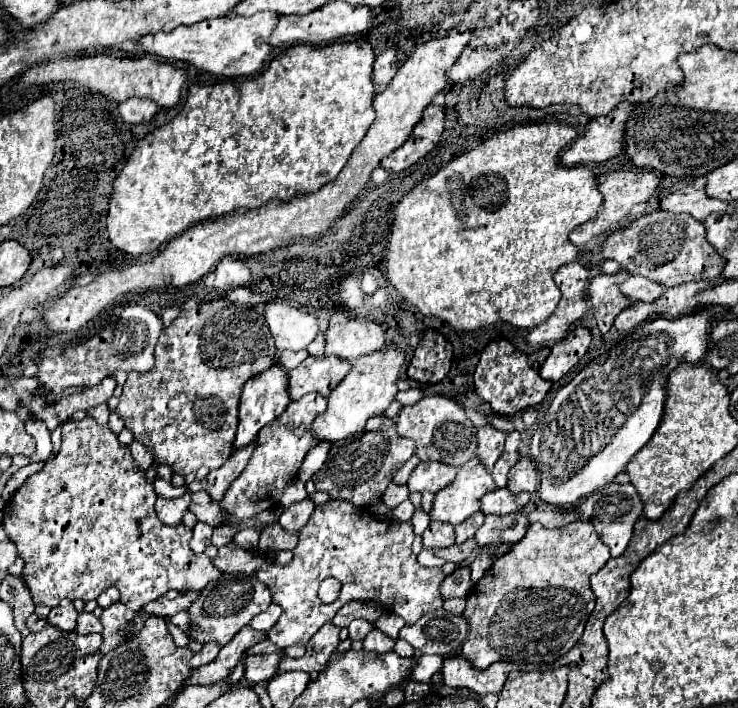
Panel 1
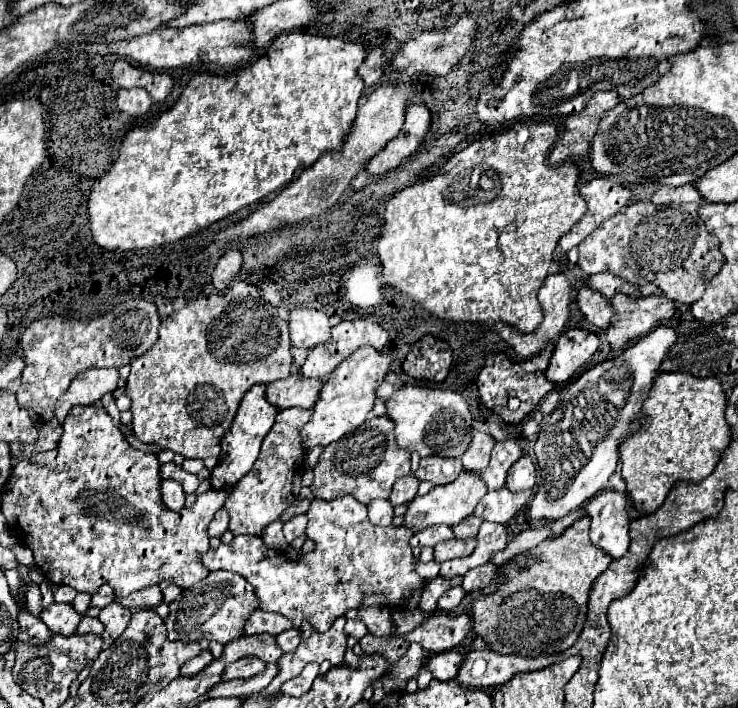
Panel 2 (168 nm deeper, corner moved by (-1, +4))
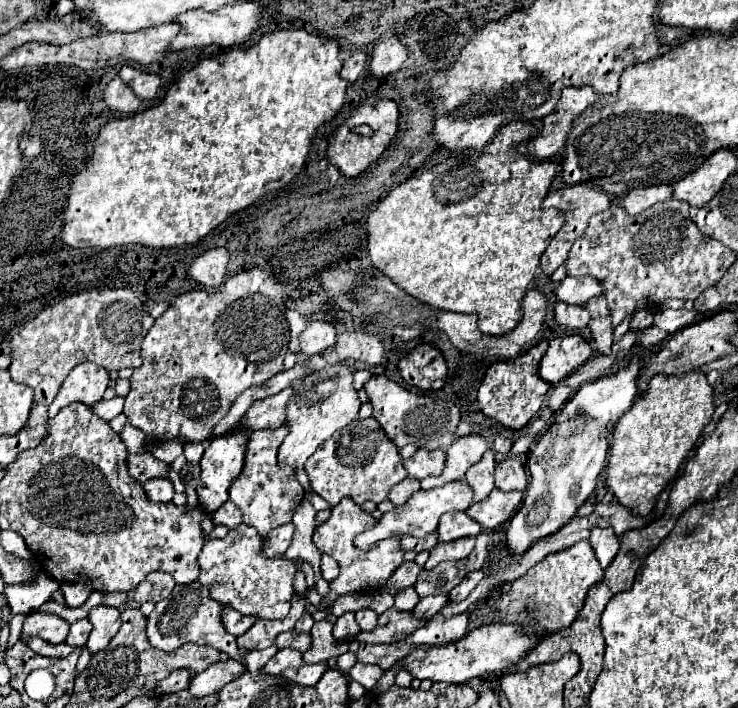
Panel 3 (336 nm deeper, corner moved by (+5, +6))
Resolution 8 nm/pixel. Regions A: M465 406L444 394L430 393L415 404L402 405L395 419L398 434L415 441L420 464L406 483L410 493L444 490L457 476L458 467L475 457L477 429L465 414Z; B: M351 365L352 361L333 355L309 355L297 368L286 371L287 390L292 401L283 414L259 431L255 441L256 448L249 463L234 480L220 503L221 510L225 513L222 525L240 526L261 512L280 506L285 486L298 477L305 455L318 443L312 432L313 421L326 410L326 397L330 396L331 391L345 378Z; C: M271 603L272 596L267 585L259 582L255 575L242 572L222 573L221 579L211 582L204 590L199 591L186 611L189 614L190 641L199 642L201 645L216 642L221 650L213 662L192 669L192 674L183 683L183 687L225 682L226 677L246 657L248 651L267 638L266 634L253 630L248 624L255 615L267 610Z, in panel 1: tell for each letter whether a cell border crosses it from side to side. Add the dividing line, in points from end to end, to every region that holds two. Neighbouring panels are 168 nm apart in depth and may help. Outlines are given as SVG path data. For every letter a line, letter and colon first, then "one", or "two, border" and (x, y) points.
A: two, border (420, 461), (436, 460), (457, 467)
B: two, border (325, 397), (320, 393), (309, 392), (299, 399), (292, 401)
C: two, border (247, 626), (245, 625), (221, 647)

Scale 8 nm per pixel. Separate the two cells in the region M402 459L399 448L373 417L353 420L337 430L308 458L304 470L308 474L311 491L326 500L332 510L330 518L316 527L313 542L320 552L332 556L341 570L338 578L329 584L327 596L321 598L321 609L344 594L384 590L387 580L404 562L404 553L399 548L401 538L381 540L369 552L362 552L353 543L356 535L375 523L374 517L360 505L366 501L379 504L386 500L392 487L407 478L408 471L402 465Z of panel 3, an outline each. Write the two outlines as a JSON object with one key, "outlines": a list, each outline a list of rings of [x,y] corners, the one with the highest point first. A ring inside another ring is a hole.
{"outlines":[[[[373,417],[364,420],[353,420],[351,424],[334,432],[333,436],[314,451],[304,466],[311,484],[311,491],[321,496],[330,507],[334,507],[343,499],[352,499],[356,504],[371,501],[379,504],[388,498],[389,492],[396,484],[407,478],[408,471],[402,465],[399,448],[395,446],[382,431],[380,424]]],[[[352,499],[341,500],[338,505],[331,507],[331,510],[330,518],[316,527],[313,535],[313,542],[318,550],[332,556],[341,570],[338,578],[329,584],[330,589],[327,596],[321,598],[321,609],[323,610],[338,596],[344,594],[384,590],[387,580],[389,580],[396,568],[404,562],[404,553],[399,548],[401,538],[398,537],[381,540],[373,545],[369,552],[362,552],[359,548],[354,547],[354,537],[364,529],[368,529],[372,523],[375,523],[375,519],[370,513],[362,510],[360,505],[356,504]]]]}

